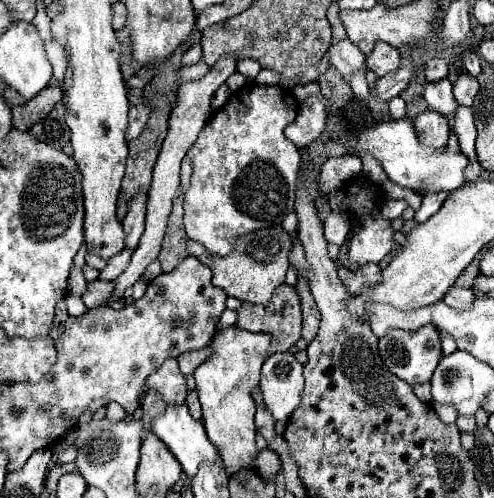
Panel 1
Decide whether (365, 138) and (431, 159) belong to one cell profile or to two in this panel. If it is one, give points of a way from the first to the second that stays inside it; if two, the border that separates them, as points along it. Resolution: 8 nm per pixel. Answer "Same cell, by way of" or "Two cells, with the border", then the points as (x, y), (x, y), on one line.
Same cell, by way of (401, 161)

